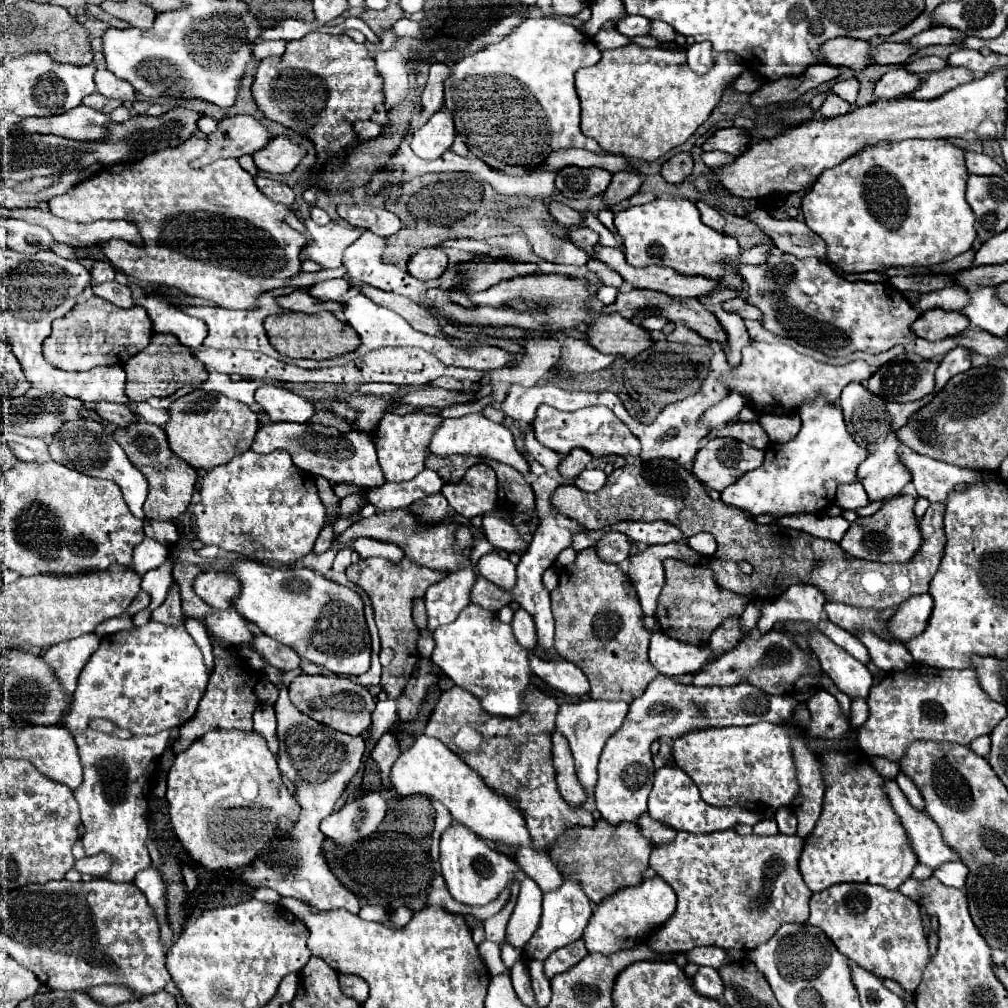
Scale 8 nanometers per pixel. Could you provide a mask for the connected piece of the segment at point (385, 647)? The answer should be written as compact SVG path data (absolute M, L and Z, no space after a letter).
M368 557L368 559L360 559L356 565L350 565L346 569L346 577L354 585L364 589L372 601L374 621L376 621L376 627L380 633L380 643L382 643L380 687L382 687L382 691L386 691L386 695L390 699L398 699L400 693L404 691L406 683L410 681L410 677L416 669L416 663L420 659L420 655L416 651L416 639L420 637L420 631L412 621L412 601L416 597L422 597L426 593L426 589L432 583L438 583L440 579L444 579L444 575L424 569L424 567L418 567L418 565L412 565L406 557L402 559L400 565L394 565L382 557Z

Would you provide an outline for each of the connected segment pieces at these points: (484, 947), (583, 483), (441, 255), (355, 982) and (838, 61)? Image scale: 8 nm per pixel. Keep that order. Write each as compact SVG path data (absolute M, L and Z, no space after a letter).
M484 939L484 941L478 945L478 953L480 953L480 959L484 961L484 965L488 967L490 975L508 971L508 969L504 967L502 959L500 959L500 945L498 945L498 943Z
M584 469L580 473L580 477L574 479L574 485L586 493L594 493L594 491L602 489L604 483L606 483L606 473L600 469Z
M422 247L408 259L408 273L420 281L438 279L448 265L448 257L442 247Z
M340 975L340 989L344 995L364 1003L368 999L368 983L358 975Z
M836 37L828 39L820 45L820 55L830 65L850 67L850 69L864 69L870 65L868 61L868 41L858 41L850 37Z

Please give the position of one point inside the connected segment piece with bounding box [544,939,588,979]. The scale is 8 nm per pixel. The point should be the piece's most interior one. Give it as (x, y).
(562, 959)

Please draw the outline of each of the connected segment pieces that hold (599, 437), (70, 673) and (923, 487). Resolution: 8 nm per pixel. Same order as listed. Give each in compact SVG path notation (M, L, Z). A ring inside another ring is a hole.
M540 405L532 427L534 427L536 439L544 447L560 455L568 455L576 447L588 451L592 457L608 457L608 455L640 457L640 451L642 451L642 445L636 439L636 435L632 435L632 431L618 417L614 417L614 413L608 407L584 407L580 411L564 413L554 407Z
M86 633L76 639L52 645L48 651L44 651L44 659L68 693L74 693L78 675L92 657L92 653L98 649L98 645L100 639L94 633Z
M914 451L900 453L900 463L910 471L918 495L928 501L946 501L948 493L958 487L966 487L980 479L992 479L990 473L948 465Z

